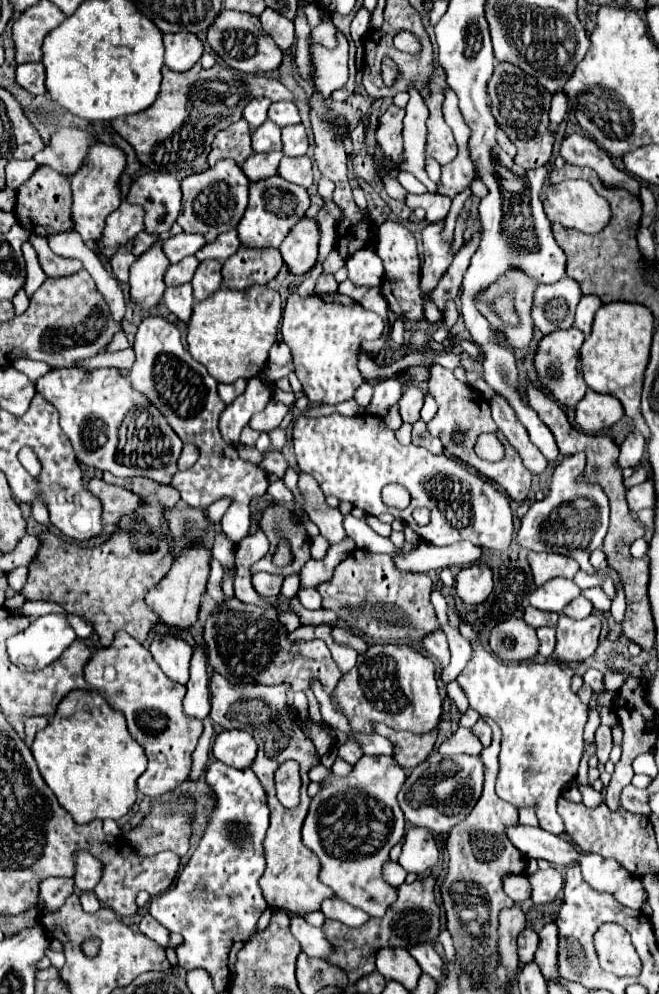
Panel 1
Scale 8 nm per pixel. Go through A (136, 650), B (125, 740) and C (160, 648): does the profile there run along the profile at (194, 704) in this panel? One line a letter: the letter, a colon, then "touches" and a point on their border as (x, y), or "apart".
A: touches (183, 707)
B: apart
C: touches (188, 667)

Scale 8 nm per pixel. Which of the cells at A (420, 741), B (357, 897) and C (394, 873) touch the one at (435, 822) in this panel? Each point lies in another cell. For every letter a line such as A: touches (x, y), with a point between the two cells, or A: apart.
A: touches (421, 762)
B: touches (398, 802)
C: apart

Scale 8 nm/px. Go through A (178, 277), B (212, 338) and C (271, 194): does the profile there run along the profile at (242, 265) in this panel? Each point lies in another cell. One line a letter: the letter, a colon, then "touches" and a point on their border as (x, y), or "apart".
A: apart
B: touches (243, 289)
C: touches (259, 247)

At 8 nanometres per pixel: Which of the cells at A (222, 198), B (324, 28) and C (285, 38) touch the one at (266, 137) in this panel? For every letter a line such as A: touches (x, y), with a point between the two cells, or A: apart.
A: apart
B: apart
C: apart

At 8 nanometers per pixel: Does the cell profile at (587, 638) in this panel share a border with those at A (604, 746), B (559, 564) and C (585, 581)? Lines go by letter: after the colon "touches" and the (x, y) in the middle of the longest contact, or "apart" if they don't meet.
A: apart
B: apart
C: apart

